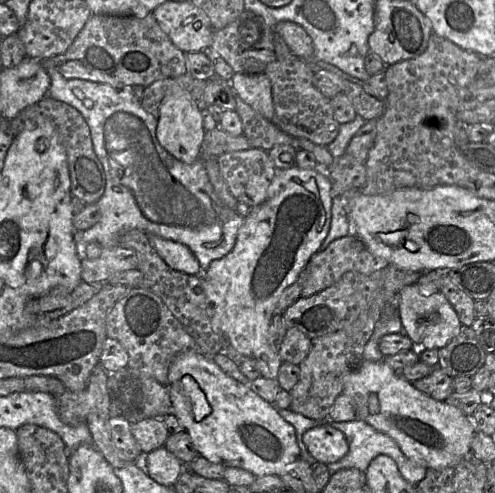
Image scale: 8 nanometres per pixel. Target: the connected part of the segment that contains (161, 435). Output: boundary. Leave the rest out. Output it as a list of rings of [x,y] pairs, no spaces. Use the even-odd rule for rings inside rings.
[[[153,417],[133,421],[130,429],[144,454],[164,446],[170,433],[162,419]]]

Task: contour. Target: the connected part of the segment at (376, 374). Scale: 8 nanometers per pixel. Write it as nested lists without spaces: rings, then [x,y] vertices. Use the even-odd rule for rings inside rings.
[[[384,360],[361,361],[345,376],[342,393],[352,400],[355,420],[363,420],[391,437],[402,452],[420,466],[446,468],[458,463],[471,450],[472,438],[477,431],[472,417],[419,391]]]

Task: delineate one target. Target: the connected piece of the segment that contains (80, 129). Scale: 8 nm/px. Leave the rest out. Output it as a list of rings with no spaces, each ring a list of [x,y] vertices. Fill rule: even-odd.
[[[46,96],[36,104],[25,108],[16,118],[10,120],[12,134],[15,137],[22,131],[32,130],[48,119],[56,125],[60,143],[67,154],[72,196],[86,204],[97,203],[105,191],[106,177],[102,163],[94,151],[89,126],[77,109]]]

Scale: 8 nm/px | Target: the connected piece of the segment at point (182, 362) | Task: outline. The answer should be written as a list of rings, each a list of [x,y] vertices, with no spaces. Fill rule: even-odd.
[[[194,351],[177,355],[170,364],[166,386],[172,403],[171,412],[189,434],[199,455],[209,461],[225,467],[243,468],[255,477],[260,477],[279,476],[287,465],[299,458],[300,448],[293,425],[280,416],[274,404],[262,399],[250,389],[249,385],[242,384],[228,376],[211,357]]]

